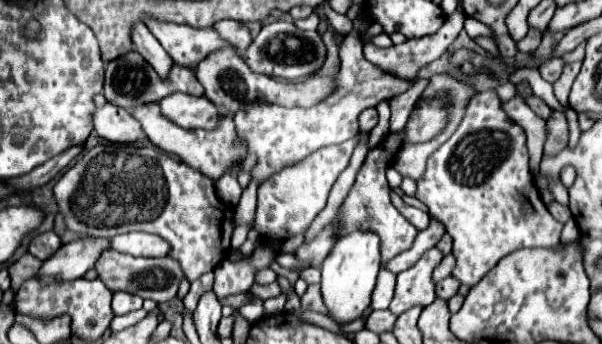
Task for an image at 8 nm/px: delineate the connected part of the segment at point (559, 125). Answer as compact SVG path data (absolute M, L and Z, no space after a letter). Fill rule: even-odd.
M558 117L548 123L550 133L544 145L544 155L556 155L556 151L562 151L568 145L568 123L566 119Z

